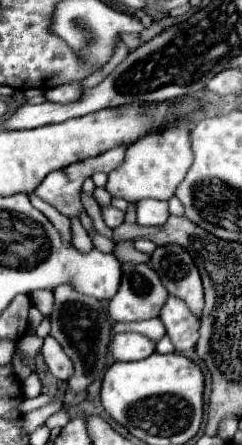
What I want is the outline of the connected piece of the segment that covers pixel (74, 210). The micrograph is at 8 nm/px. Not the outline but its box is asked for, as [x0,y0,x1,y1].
[37,144,129,218]

